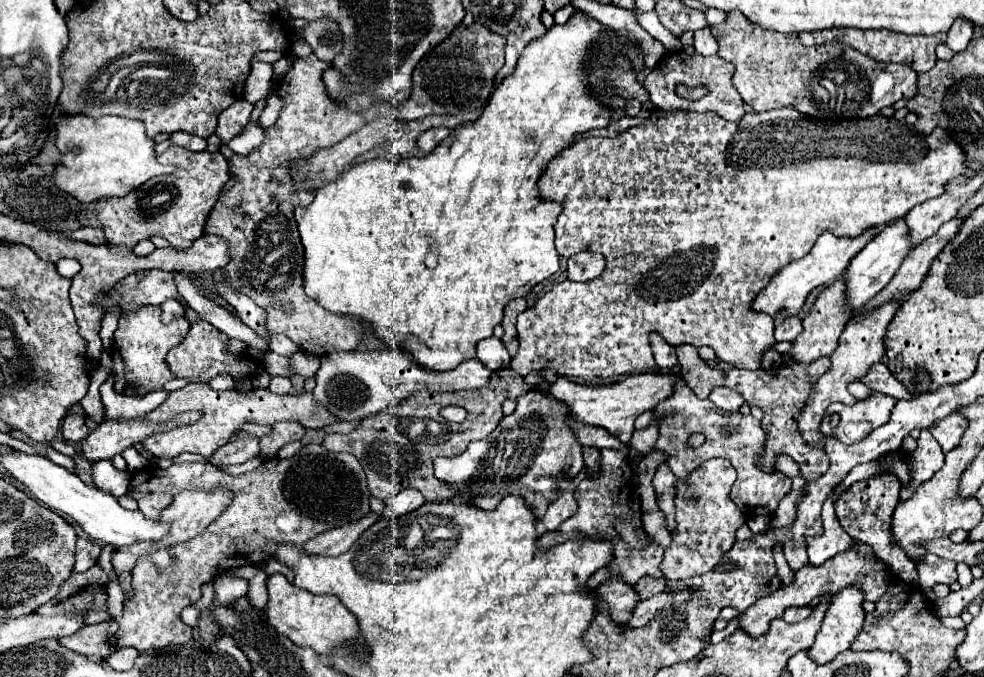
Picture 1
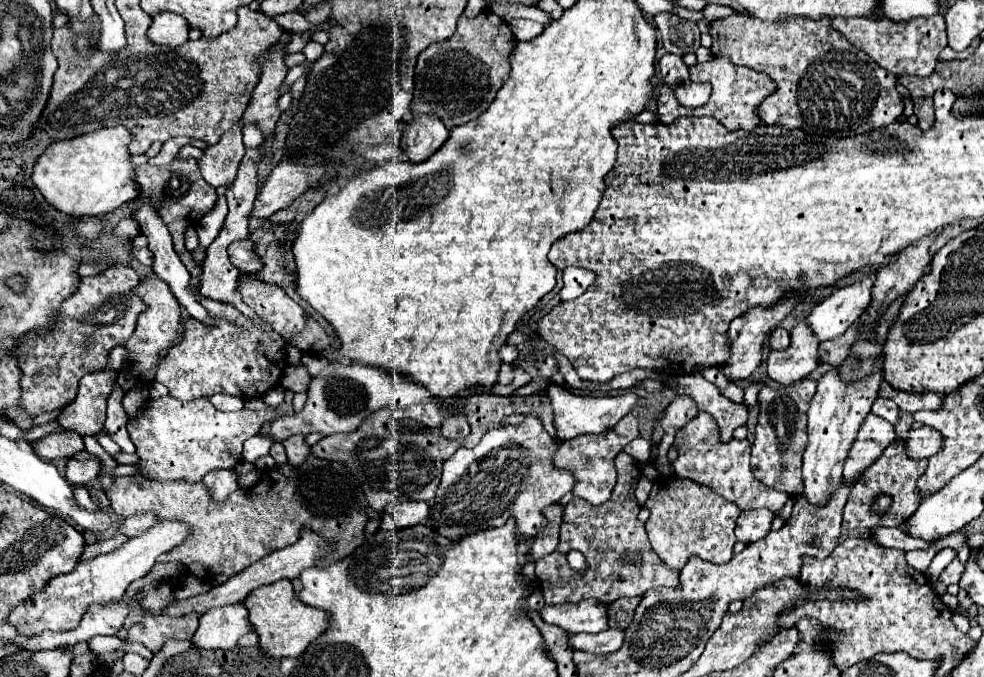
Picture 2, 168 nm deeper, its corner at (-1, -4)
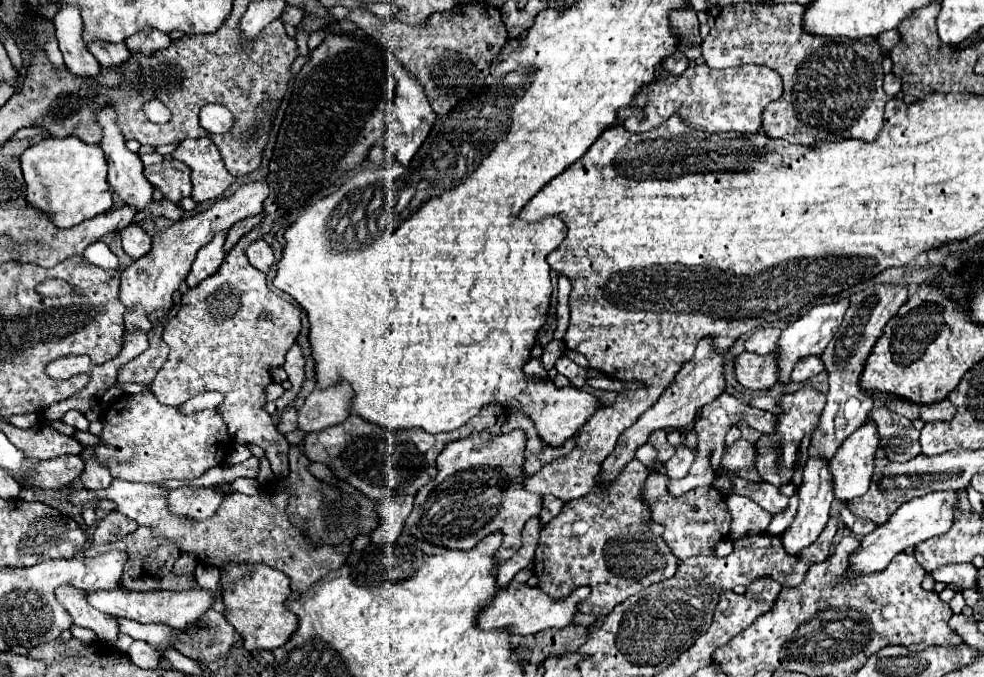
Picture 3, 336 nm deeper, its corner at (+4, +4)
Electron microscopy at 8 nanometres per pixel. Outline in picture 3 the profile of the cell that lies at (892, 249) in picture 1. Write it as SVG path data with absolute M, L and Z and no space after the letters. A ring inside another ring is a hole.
M840 299L838 303L832 301L832 303L826 303L826 305L812 307L810 311L800 315L794 323L790 323L782 331L782 337L780 337L778 349L776 349L778 355L780 355L780 381L788 381L790 379L790 373L792 373L792 369L794 369L798 359L802 359L806 355L824 353L826 345L830 343L834 333L840 329L840 323L842 323L842 317L844 317L846 309L848 309L848 299Z

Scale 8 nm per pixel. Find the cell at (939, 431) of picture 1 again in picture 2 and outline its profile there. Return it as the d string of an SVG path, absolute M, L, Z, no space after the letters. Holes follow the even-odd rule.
M919 427L919 429L909 429L905 441L905 453L911 459L929 459L941 449L943 437L931 427Z

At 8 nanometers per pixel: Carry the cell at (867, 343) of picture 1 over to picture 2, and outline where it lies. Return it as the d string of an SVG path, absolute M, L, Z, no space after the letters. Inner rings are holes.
M879 363L873 375L857 381L857 383L843 383L837 367L833 367L829 373L825 373L817 383L817 393L809 407L809 445L803 455L803 477L805 477L805 491L803 497L811 505L823 507L829 497L835 493L835 489L841 485L843 477L843 463L847 459L847 453L851 445L855 443L855 433L859 431L859 425L865 421L867 413L871 411L873 401L879 397L879 385L883 381L883 375L879 371Z

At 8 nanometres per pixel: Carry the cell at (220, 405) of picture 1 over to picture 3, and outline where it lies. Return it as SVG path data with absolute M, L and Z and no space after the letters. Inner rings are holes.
M152 391L122 395L104 415L104 445L94 447L112 477L124 481L162 483L168 479L196 479L210 467L226 465L230 453L230 433L216 409L184 415L178 407L160 405Z

